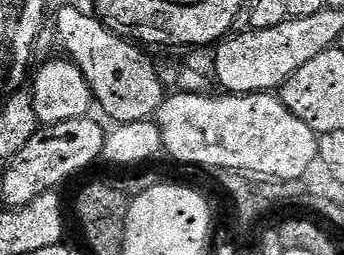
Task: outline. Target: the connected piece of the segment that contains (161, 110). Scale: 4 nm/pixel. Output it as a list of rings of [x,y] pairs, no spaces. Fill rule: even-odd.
[[[172,92],[165,97],[162,105],[157,108],[154,115],[154,121],[158,129],[161,130],[161,144],[163,146],[163,153],[172,157],[176,162],[185,162],[188,166],[216,166],[217,171],[231,170],[247,172],[252,176],[259,176],[264,180],[279,180],[287,184],[292,184],[295,178],[303,179],[310,168],[310,164],[314,163],[318,158],[318,135],[316,131],[309,128],[306,124],[302,124],[302,120],[298,120],[298,116],[294,116],[294,112],[290,112],[284,107],[283,102],[275,93],[265,92],[263,94],[230,94],[227,92],[220,92],[220,95],[215,98],[212,92],[205,92],[202,94],[182,94],[179,92]]]

